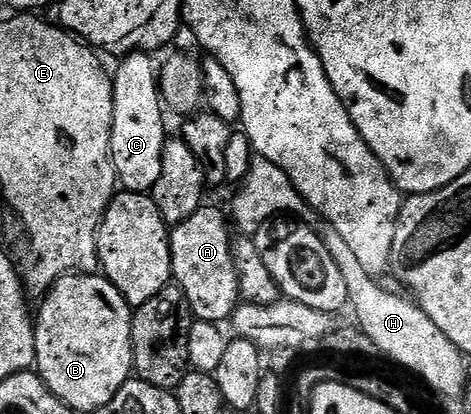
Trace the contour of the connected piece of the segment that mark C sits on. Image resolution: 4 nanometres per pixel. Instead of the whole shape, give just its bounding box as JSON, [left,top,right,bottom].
[112,53,166,194]

